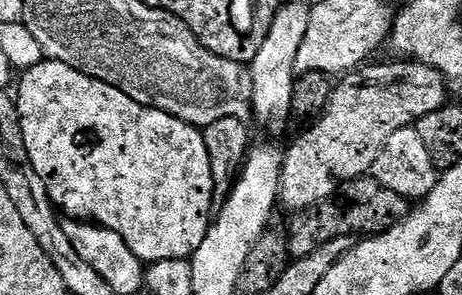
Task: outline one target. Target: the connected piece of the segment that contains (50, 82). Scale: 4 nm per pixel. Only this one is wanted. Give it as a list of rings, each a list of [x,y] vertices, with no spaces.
[[[43,60],[37,66],[25,69],[22,76],[24,79],[20,82],[16,107],[23,122],[28,155],[38,176],[42,176],[53,204],[65,215],[73,214],[76,220],[95,220],[101,226],[118,231],[128,242],[128,247],[132,249],[134,256],[138,256],[145,264],[171,258],[191,259],[192,255],[198,252],[198,248],[202,247],[202,242],[208,230],[212,228],[214,219],[214,208],[212,210],[212,201],[216,198],[216,174],[212,171],[214,156],[208,151],[203,133],[189,122],[183,122],[181,118],[175,118],[173,114],[167,114],[164,110],[155,110],[153,106],[137,100],[119,86],[111,86],[108,82],[91,78],[89,74],[83,74],[81,70],[76,70],[65,62]]]

